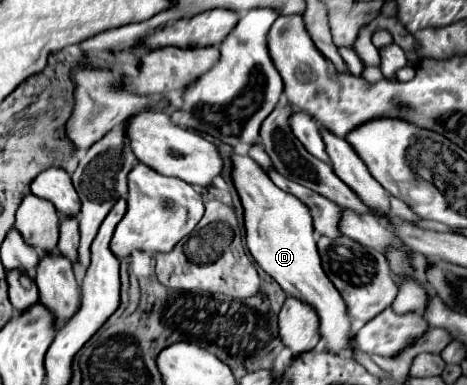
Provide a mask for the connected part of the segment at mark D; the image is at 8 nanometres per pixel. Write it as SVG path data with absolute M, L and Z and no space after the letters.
M231 155L231 163L231 179L243 205L245 239L249 253L263 267L263 271L269 273L283 287L287 295L295 295L297 299L315 305L321 319L323 339L327 341L329 351L351 349L353 331L347 317L347 307L321 267L321 257L313 237L313 223L307 205L295 195L289 195L283 189L275 187L269 175L251 157Z

